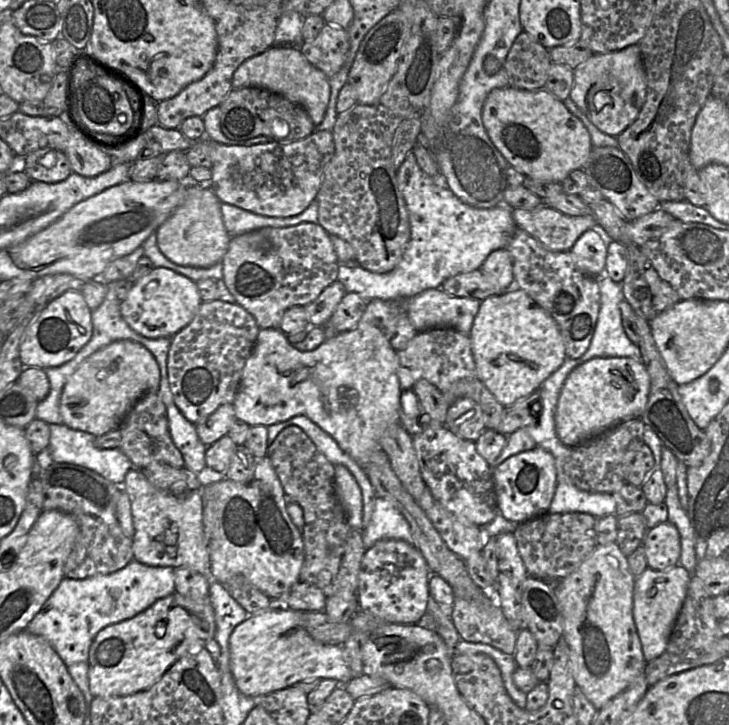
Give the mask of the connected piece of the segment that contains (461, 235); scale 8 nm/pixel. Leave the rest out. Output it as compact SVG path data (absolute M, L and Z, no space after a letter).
M412 151L409 153L412 161L413 159L415 161L415 169L402 191L405 191L403 197L407 204L410 239L400 262L387 273L372 272L357 264L340 263L338 267L337 280L343 284L346 292L358 294L366 303L373 299L407 300L424 290L441 288L446 279L459 273L479 269L491 252L506 248L518 228L512 217L512 210L516 208L511 207L505 201L493 208L485 209L465 204L448 188L442 174L440 177L429 176L419 167L414 153Z

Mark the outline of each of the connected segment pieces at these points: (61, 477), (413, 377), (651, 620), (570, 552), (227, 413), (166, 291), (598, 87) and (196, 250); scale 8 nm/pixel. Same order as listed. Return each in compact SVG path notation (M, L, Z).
M53 462L46 470L39 472L43 486L43 510L59 510L70 514L76 520L79 533L64 565L64 575L70 579L85 579L97 574L110 574L124 568L133 556L132 538L126 536L116 516L116 505L121 487L106 480L98 473L74 464Z
M433 328L418 332L404 349L397 351L397 355L397 375L402 390L412 389L418 380L425 379L440 391L447 391L454 382L477 375L469 335L453 328Z
M681 565L668 570L647 567L635 578L633 617L646 662L659 657L666 649L676 619L685 601L692 575Z
M546 512L519 523L513 534L528 575L554 582L571 574L598 545L595 522L596 517L588 513Z
M231 403L220 405L205 420L195 424L195 429L201 442L210 446L221 437L227 435L235 417Z
M153 268L134 282L131 291L121 301L121 315L136 333L150 339L171 338L186 327L202 303L194 281L167 268Z
M639 44L604 54L593 54L574 70L570 98L603 133L619 136L637 118L646 100L646 72Z
M209 183L188 187L183 203L156 230L161 253L169 261L185 267L208 268L221 263L231 238L223 223L221 202Z

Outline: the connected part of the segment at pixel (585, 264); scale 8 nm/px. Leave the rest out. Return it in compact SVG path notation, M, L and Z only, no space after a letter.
M592 229L585 231L575 242L571 248L572 256L579 269L590 276L599 277L605 274L606 257L608 247L606 238L602 238L600 234Z

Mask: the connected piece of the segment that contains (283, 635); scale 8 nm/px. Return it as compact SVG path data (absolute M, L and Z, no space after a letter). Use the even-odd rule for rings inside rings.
M274 604L267 610L249 615L241 624L235 627L229 638L230 669L235 684L241 693L261 697L263 695L291 687L308 678L334 679L340 685L345 685L352 679L351 670L347 664L342 646L323 644L311 637L300 625L300 613Z

